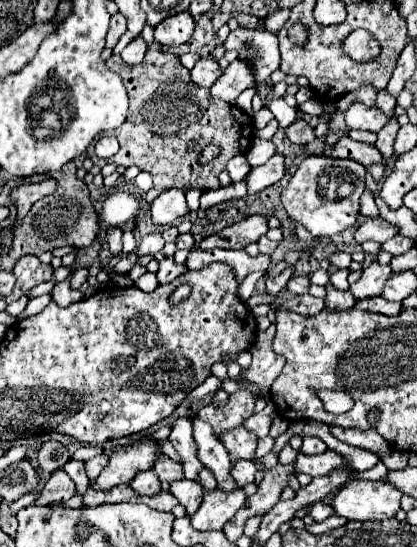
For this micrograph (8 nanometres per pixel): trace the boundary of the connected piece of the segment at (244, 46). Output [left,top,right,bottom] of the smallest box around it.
[226,29,280,85]

